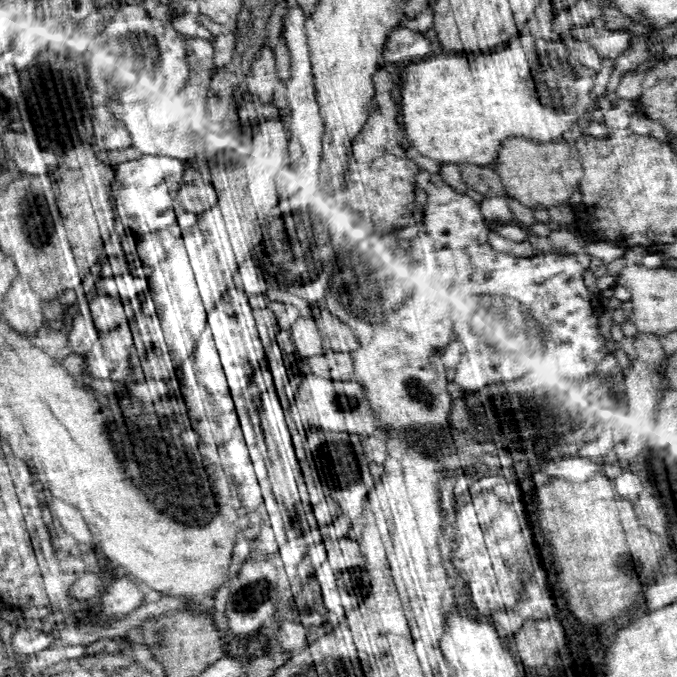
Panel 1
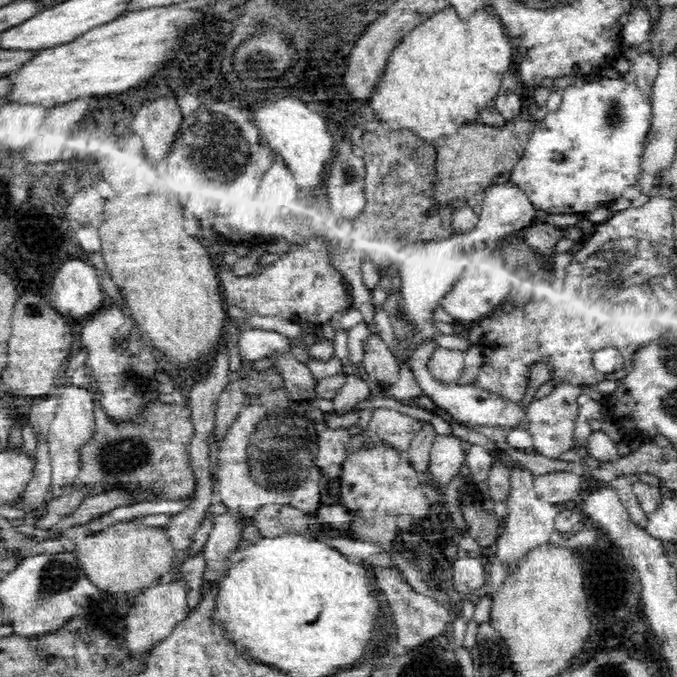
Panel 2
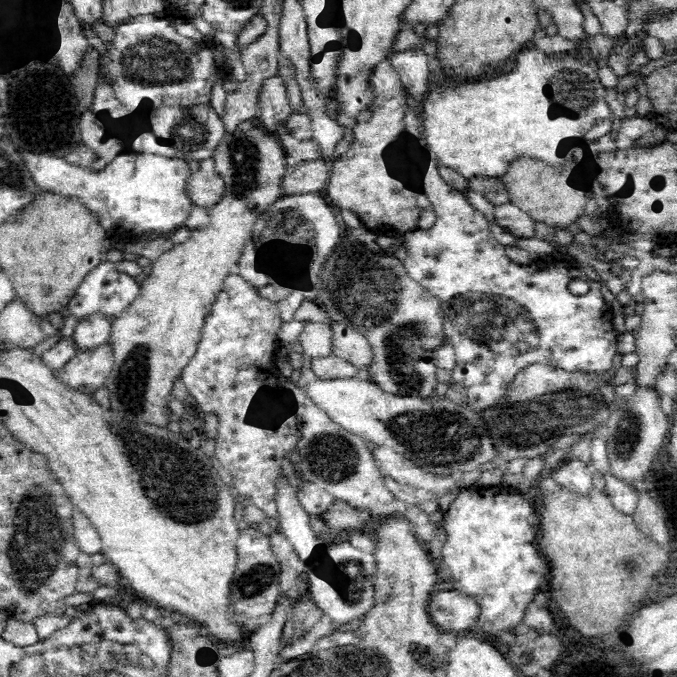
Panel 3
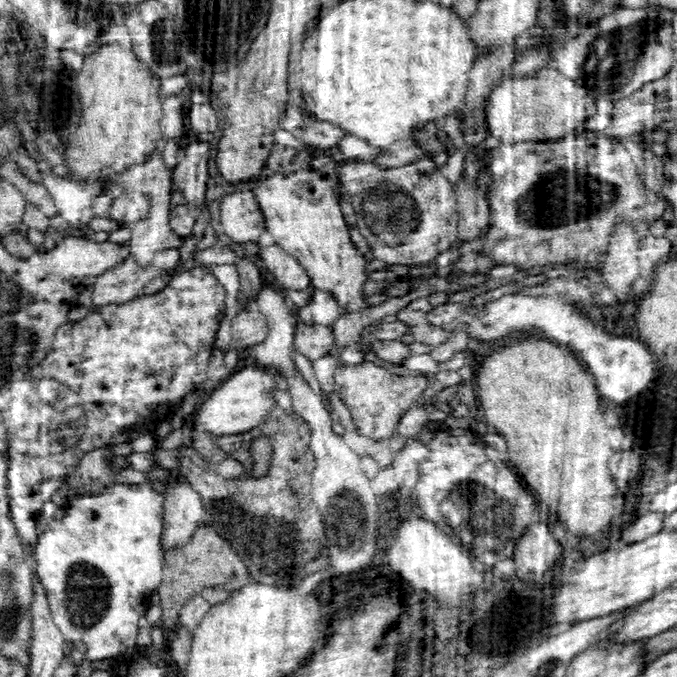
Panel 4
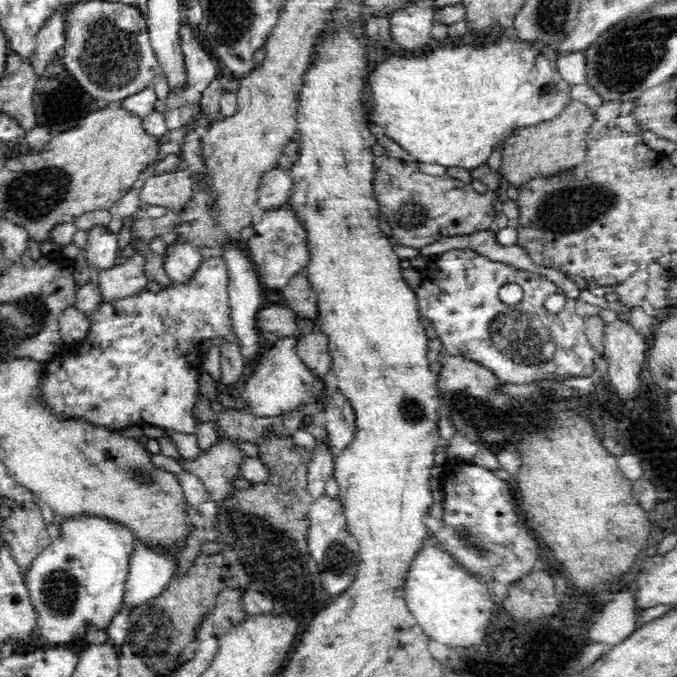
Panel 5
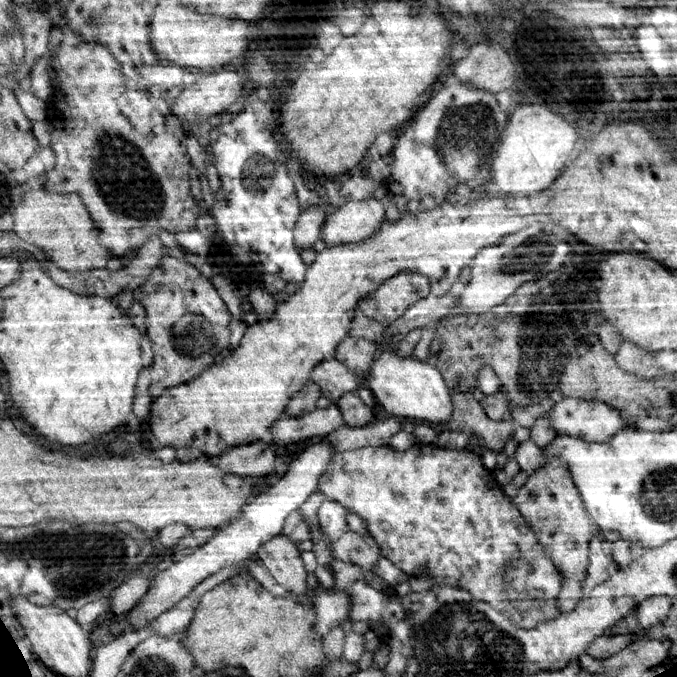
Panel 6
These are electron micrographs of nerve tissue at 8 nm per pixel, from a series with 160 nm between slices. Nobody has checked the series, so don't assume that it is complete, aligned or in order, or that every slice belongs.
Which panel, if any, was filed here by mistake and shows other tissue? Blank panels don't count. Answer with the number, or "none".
none

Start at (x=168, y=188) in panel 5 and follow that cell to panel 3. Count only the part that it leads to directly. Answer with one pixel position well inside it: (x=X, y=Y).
(x=204, y=189)

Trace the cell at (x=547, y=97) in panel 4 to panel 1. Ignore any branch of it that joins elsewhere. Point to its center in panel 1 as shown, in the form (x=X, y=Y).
(x=540, y=175)

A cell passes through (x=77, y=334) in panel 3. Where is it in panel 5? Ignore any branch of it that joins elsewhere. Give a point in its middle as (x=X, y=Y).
(x=101, y=251)

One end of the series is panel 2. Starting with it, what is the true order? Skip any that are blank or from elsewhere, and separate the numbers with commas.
2, 4, 6, 5, 1, 3

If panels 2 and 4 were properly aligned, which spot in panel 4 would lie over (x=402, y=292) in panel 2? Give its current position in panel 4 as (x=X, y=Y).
(x=291, y=395)

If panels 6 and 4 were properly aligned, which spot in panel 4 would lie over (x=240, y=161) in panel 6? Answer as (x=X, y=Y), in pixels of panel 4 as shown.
(x=549, y=313)

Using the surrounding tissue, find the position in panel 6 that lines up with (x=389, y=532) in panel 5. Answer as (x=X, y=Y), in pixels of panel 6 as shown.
(x=499, y=209)

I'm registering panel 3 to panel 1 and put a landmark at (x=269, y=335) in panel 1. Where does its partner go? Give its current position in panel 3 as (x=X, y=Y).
(x=262, y=331)

